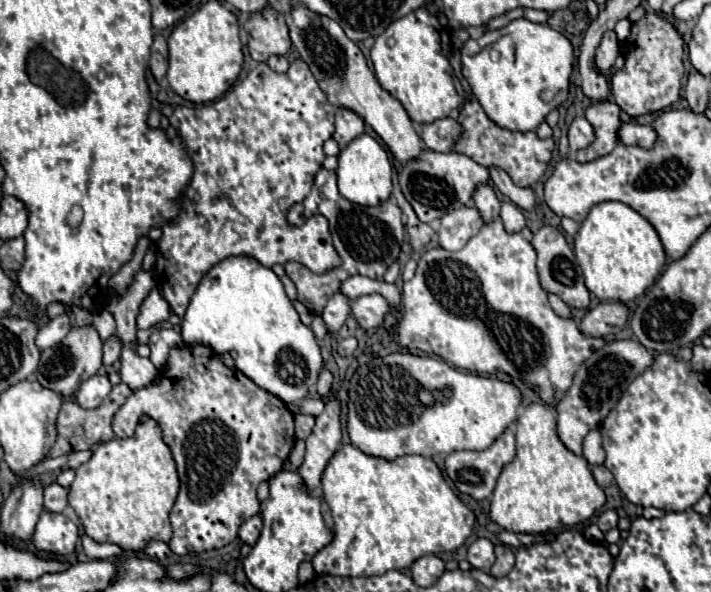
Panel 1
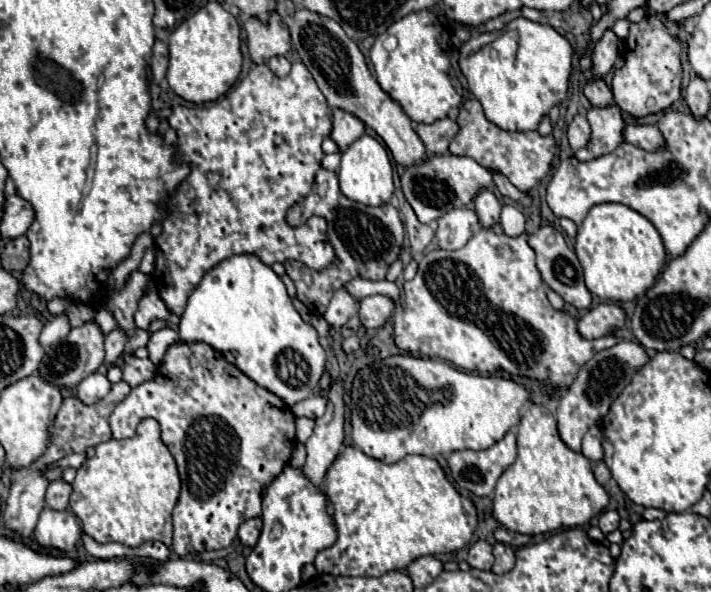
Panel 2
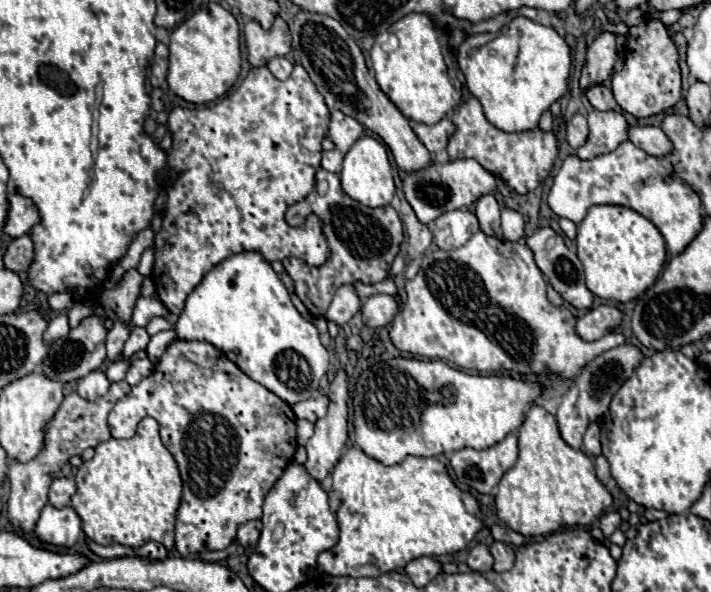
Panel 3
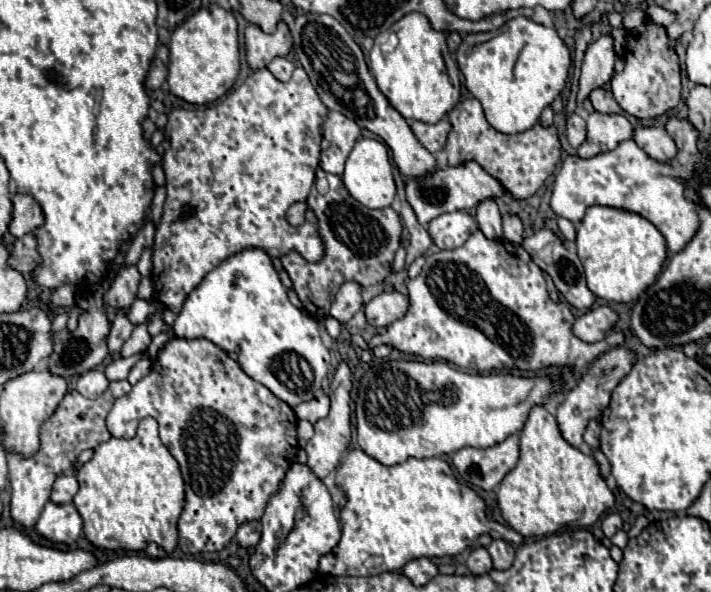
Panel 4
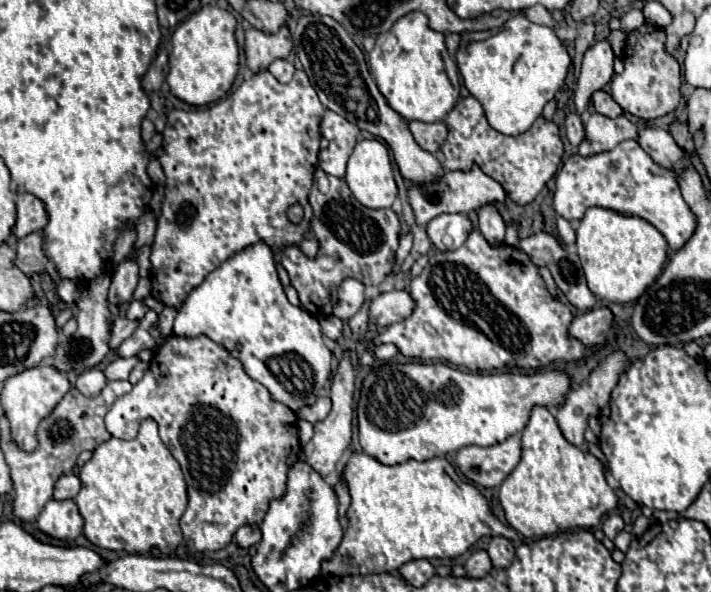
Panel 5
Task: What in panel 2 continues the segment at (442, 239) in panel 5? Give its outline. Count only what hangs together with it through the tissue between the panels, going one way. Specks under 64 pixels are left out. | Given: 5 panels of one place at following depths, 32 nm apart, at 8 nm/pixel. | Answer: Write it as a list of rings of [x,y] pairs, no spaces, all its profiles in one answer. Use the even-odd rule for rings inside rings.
[[[458,208],[458,210],[446,212],[438,220],[438,228],[436,228],[438,246],[444,250],[462,248],[476,232],[480,232],[480,228],[482,224],[478,220],[476,210]]]

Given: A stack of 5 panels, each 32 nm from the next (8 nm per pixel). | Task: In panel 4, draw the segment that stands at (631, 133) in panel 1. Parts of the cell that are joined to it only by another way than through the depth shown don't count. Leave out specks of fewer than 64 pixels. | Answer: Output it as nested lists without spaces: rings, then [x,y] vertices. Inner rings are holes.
[[[636,126],[632,132],[632,140],[654,160],[670,160],[676,156],[676,144],[664,128]]]

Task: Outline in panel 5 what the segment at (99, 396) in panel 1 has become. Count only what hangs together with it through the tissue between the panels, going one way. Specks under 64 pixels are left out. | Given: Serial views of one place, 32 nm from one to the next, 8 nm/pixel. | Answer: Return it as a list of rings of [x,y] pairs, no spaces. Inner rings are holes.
[[[90,368],[86,372],[82,372],[76,380],[76,388],[84,394],[84,396],[98,396],[106,384],[106,376],[102,370],[98,368]]]

